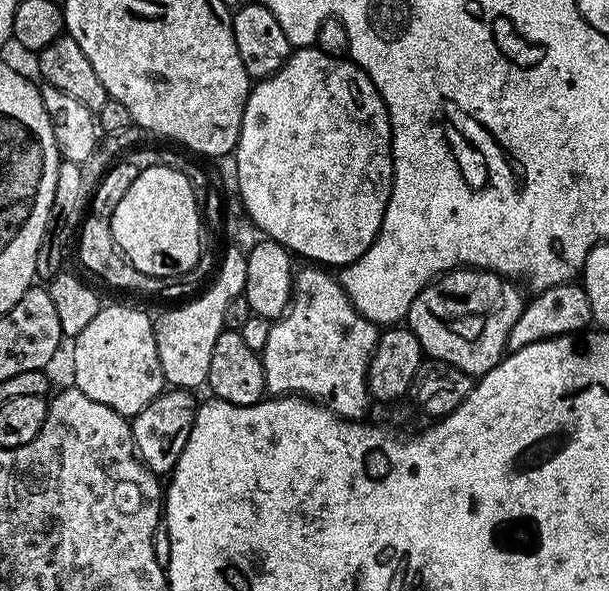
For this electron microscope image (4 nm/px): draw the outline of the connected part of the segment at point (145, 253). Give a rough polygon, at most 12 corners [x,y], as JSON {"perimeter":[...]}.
{"perimeter":[[141,167],[112,215],[146,275],[184,278],[202,251],[186,174]]}

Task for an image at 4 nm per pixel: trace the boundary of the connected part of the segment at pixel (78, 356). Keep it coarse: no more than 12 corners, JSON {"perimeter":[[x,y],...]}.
{"perimeter":[[105,303],[74,387],[131,418],[165,391],[154,320]]}

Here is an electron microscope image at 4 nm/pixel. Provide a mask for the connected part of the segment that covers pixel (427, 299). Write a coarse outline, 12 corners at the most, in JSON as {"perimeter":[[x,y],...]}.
{"perimeter":[[461,266],[410,302],[425,357],[485,376],[526,303]]}

